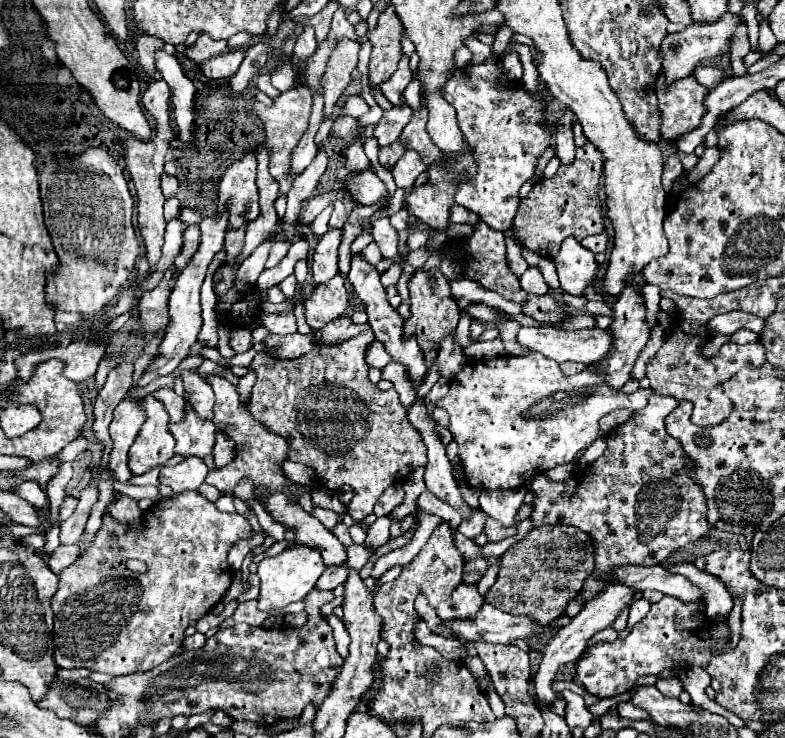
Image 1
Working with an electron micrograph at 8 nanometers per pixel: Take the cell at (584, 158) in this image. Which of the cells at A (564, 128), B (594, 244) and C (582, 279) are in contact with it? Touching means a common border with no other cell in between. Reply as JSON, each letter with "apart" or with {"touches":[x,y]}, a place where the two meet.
{"A":{"touches":[572,157]},"B":{"touches":[591,234]},"C":{"touches":[562,243]}}

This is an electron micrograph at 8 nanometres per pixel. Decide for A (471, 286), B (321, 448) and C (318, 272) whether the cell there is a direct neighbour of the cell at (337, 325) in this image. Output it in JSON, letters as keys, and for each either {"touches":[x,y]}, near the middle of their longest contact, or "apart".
{"A":"apart","B":{"touches":[337,343]},"C":"apart"}

